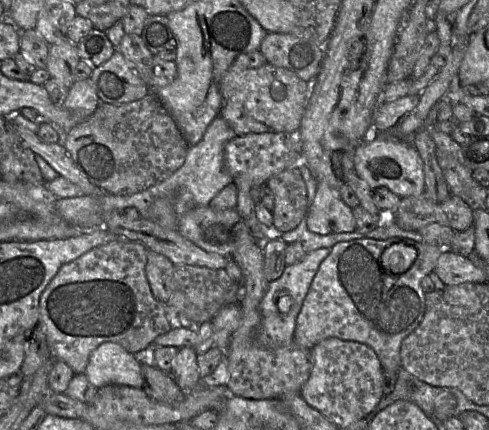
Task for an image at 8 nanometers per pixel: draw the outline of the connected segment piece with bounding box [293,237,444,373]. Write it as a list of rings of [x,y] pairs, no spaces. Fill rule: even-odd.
[[[363,237],[336,243],[330,249],[329,255],[319,265],[311,282],[296,319],[293,343],[310,350],[320,341],[330,337],[360,342],[369,346],[376,353],[383,369],[398,373],[401,370],[402,341],[419,326],[426,311],[425,293],[421,287],[421,280],[434,270],[443,251],[443,248],[435,244],[418,243],[412,239],[400,237],[385,240]],[[398,243],[414,247],[417,250],[417,257],[406,272],[392,274],[382,266],[380,258],[386,248]]]

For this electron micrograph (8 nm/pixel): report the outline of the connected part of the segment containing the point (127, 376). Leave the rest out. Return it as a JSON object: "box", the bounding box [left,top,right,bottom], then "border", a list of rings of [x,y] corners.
{"box":[85,342,144,389],"border":[[[105,342],[90,355],[85,372],[97,389],[105,385],[142,388],[144,377],[140,361],[120,344]]]}

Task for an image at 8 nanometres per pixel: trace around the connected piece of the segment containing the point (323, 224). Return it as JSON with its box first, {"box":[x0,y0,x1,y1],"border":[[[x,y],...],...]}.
{"box":[305,182,356,235],"border":[[[318,182],[305,219],[307,228],[320,235],[356,231],[352,208],[341,199],[337,189],[324,182]]]}

